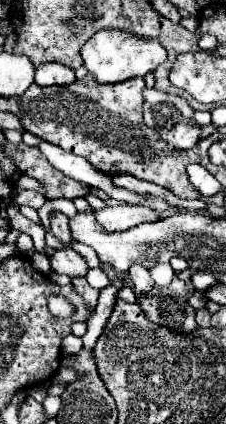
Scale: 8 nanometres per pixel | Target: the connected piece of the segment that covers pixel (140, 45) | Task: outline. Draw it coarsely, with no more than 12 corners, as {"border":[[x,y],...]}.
{"border":[[97,31],[81,47],[97,83],[153,73],[167,51],[153,39]]}

